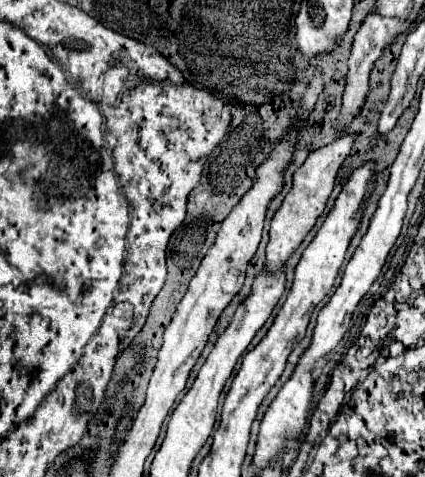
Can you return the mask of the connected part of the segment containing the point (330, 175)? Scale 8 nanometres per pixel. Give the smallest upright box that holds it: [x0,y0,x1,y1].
[266,133,358,273]

